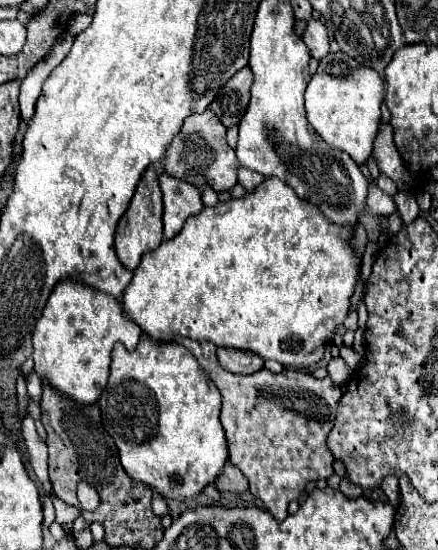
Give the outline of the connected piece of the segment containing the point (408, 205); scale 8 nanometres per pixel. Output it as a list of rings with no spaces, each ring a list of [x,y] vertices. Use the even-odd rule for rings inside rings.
[[[396,193],[394,201],[396,201],[396,205],[398,205],[398,211],[400,211],[402,219],[404,219],[404,225],[412,223],[412,221],[418,217],[420,209],[418,209],[418,205],[416,205],[416,199],[414,199],[412,195],[408,195],[408,193]]]

